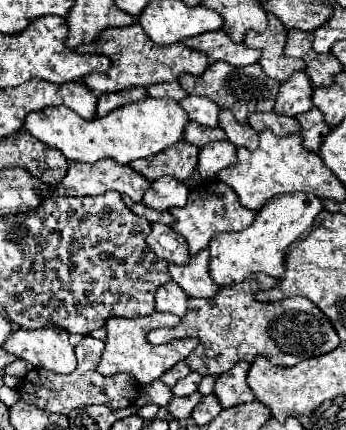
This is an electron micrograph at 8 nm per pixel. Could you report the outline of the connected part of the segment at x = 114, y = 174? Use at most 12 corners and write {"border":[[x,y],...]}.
{"border":[[115,161],[71,163],[55,195],[117,191],[143,203],[149,181]]}

